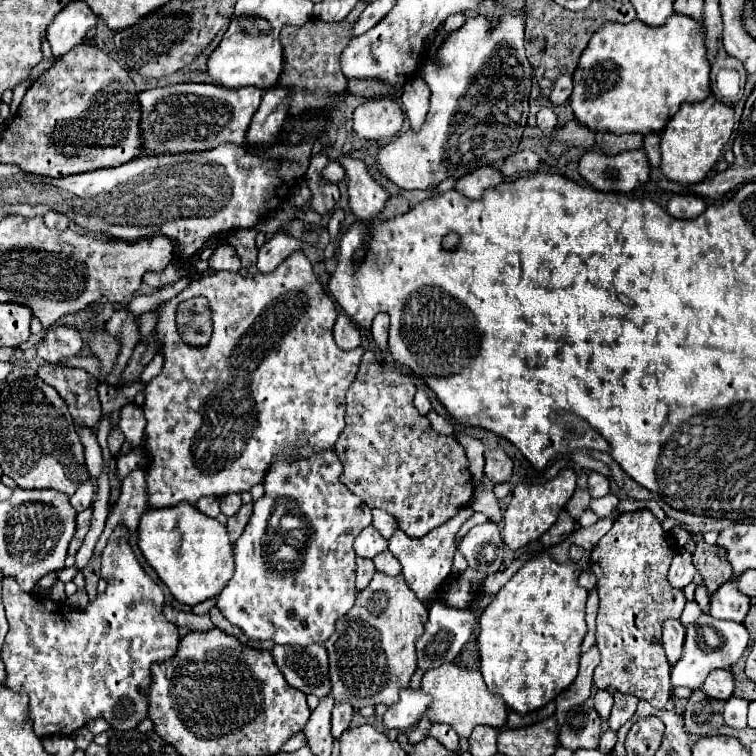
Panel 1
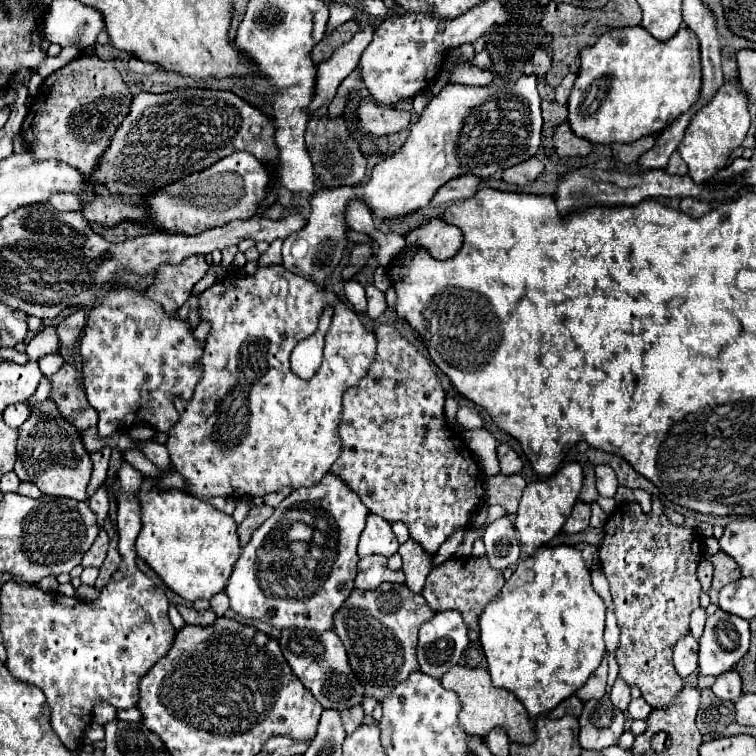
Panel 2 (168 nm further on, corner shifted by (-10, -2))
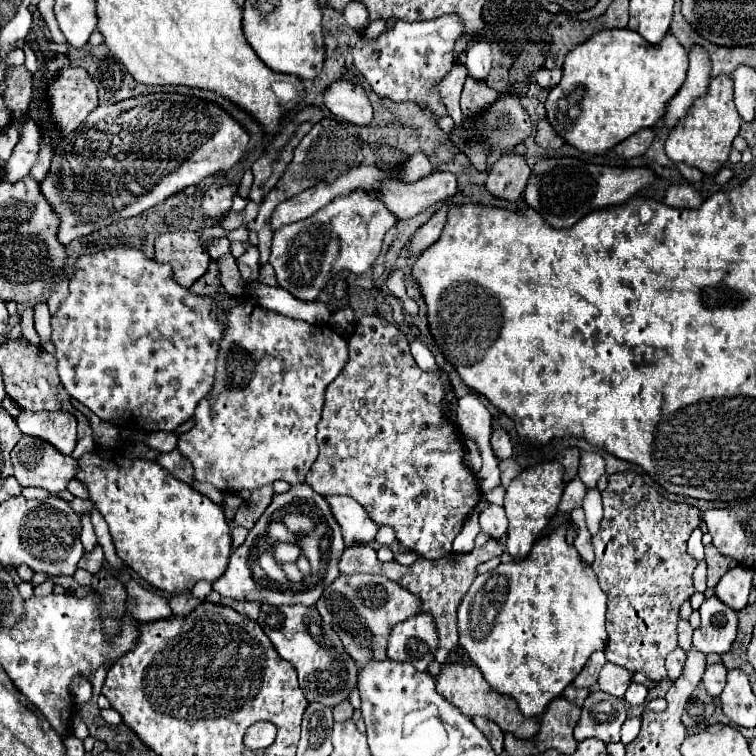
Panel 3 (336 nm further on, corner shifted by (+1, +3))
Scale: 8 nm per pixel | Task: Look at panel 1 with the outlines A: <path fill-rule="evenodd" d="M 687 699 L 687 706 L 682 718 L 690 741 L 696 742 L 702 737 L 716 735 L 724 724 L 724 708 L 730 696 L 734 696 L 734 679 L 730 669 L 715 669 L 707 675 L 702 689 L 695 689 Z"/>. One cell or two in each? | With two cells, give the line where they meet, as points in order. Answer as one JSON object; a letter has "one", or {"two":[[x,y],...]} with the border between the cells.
{"A":{"two":[[702,688],[708,696],[725,701]]}}

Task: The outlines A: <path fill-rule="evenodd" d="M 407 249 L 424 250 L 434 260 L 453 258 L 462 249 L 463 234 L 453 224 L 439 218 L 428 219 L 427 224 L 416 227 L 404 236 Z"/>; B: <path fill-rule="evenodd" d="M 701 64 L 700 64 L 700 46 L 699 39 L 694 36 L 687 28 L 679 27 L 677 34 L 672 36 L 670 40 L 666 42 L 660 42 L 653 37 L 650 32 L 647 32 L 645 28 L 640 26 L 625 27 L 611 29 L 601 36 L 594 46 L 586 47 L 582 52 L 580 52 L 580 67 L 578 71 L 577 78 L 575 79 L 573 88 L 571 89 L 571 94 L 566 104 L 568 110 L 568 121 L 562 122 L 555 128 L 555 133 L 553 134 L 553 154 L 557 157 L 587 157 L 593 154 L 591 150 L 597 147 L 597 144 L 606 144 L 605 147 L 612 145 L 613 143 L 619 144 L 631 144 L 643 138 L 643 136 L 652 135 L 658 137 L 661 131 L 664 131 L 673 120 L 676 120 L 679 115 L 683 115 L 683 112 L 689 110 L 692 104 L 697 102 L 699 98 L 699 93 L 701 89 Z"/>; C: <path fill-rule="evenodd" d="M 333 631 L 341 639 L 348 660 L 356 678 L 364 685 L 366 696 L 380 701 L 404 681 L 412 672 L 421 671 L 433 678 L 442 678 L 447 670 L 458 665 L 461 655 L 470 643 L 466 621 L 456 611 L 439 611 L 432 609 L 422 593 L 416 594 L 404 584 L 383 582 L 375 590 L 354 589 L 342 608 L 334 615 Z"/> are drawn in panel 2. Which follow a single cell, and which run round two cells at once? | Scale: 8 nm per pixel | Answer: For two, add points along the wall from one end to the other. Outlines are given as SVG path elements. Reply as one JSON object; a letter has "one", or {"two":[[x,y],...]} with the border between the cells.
{"A":"one","B":{"two":[[568,121],[569,128],[575,134],[584,137],[593,147]]},"C":{"two":[[436,613],[427,619],[417,631],[415,654],[419,670]]}}

